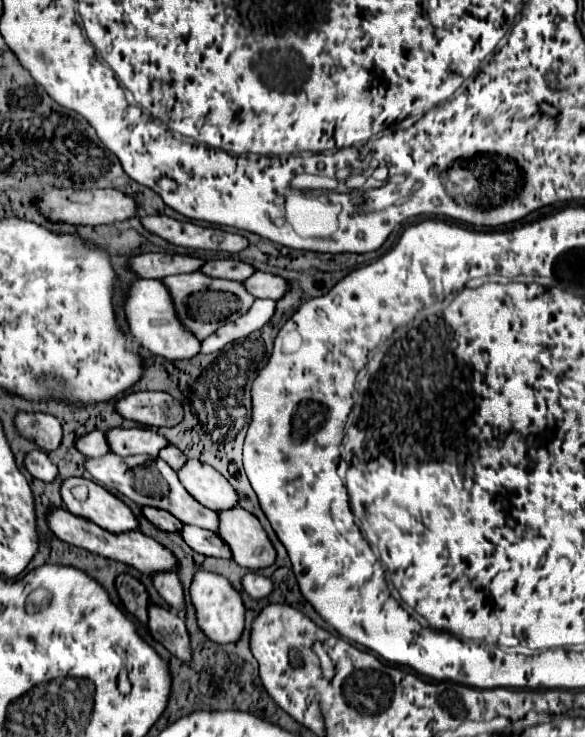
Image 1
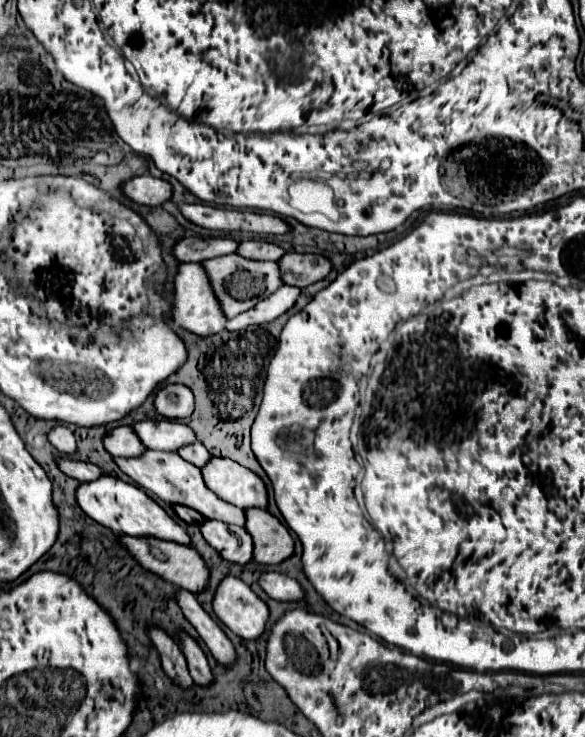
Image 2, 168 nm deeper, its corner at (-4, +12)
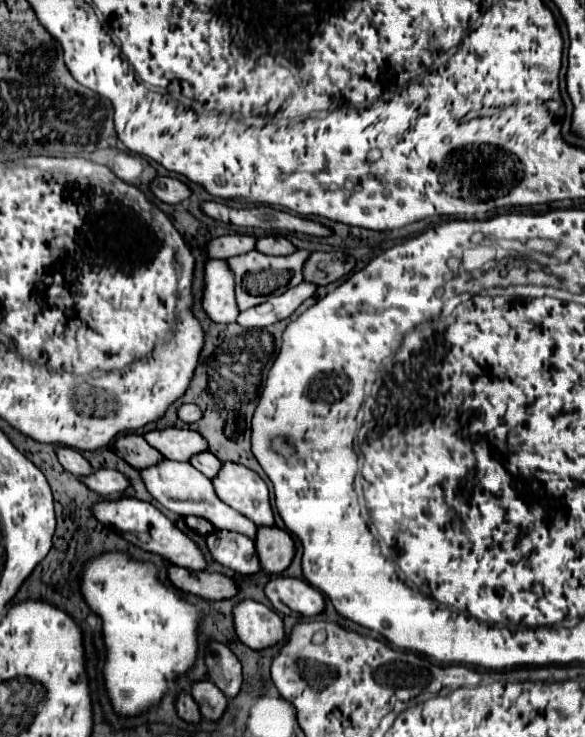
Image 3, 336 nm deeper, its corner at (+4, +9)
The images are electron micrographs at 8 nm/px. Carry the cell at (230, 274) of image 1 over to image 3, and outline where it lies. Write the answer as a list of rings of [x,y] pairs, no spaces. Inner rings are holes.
[[[268,235],[256,241],[256,251],[264,255],[290,255],[296,251],[296,247],[282,235]]]

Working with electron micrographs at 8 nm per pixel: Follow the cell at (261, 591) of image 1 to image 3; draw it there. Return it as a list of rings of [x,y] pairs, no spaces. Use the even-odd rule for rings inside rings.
[[[276,577],[264,587],[266,597],[278,613],[292,617],[312,617],[322,613],[324,597],[310,583],[294,577]]]

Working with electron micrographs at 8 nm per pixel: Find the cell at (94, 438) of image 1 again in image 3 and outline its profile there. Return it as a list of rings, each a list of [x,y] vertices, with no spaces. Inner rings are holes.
[[[138,433],[120,435],[114,443],[114,453],[134,469],[146,469],[154,465],[158,459],[162,459],[162,455],[154,447],[150,447]]]

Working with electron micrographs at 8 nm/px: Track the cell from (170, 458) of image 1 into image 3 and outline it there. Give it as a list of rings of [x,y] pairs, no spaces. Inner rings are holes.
[[[208,451],[198,453],[198,455],[192,455],[190,463],[192,463],[192,467],[196,467],[200,473],[204,473],[208,479],[212,479],[212,477],[218,473],[218,467],[220,467],[220,461],[218,461],[214,455],[210,455]]]

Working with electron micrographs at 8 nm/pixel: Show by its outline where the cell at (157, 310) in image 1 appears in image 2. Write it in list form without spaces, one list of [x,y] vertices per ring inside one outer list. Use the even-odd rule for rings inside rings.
[[[180,264],[174,282],[176,282],[176,298],[172,314],[182,328],[196,332],[200,336],[212,336],[226,328],[226,316],[222,316],[222,306],[218,304],[218,298],[210,288],[210,278],[206,276],[202,264]]]

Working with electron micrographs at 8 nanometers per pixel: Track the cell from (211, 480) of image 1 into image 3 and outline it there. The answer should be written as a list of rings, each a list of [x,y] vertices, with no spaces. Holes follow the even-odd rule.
[[[222,463],[218,475],[212,479],[212,485],[220,501],[256,525],[274,525],[268,487],[258,473],[238,463]]]

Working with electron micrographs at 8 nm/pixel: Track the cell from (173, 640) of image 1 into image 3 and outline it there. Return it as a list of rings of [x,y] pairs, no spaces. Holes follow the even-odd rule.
[[[194,681],[192,697],[198,703],[202,717],[212,721],[222,717],[222,711],[226,709],[226,695],[212,681]]]

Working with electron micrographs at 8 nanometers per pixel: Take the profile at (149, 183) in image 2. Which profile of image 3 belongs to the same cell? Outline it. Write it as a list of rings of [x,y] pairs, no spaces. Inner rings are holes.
[[[156,177],[152,193],[162,203],[170,203],[170,205],[180,203],[180,201],[190,197],[188,187],[184,183],[180,183],[178,179],[172,179],[172,177]]]

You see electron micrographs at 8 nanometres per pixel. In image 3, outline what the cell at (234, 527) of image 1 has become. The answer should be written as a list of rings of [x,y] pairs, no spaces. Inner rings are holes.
[[[258,527],[256,553],[266,573],[282,573],[294,557],[292,537],[278,527]]]

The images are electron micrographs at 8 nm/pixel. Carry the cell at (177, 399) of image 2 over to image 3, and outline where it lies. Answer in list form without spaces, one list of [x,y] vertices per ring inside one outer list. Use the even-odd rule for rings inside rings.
[[[184,403],[184,405],[180,405],[176,413],[178,413],[180,421],[184,421],[184,423],[194,423],[194,421],[200,419],[200,409],[198,409],[196,405],[192,405],[192,403]]]

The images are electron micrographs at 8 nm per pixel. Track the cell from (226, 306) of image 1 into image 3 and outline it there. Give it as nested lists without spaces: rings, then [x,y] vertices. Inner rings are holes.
[[[250,251],[238,257],[226,259],[232,275],[234,275],[234,293],[236,293],[236,303],[238,311],[246,311],[254,305],[264,303],[272,295],[282,295],[286,289],[302,283],[302,263],[306,261],[308,251],[296,251],[286,257],[272,257],[272,255],[262,255],[258,251]]]

